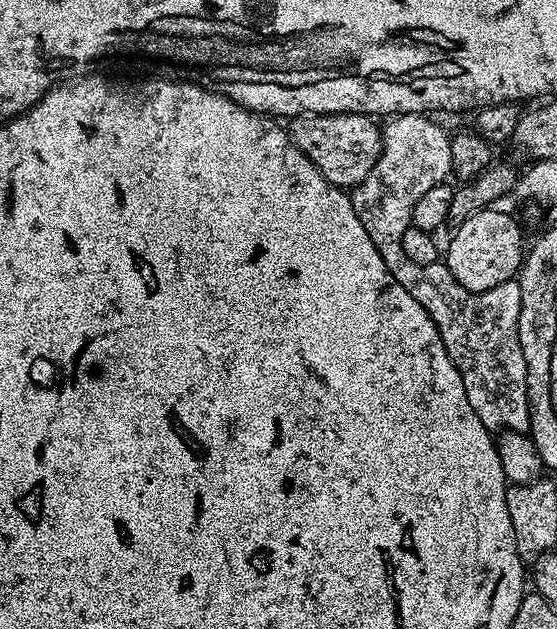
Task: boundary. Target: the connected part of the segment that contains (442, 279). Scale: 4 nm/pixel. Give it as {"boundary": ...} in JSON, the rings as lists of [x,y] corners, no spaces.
{"boundary":[[[399,113],[397,115],[391,116],[390,121],[387,125],[383,124],[381,126],[382,130],[382,150],[380,155],[376,159],[376,167],[372,167],[372,171],[368,171],[368,175],[361,181],[359,185],[353,186],[352,189],[352,200],[354,202],[354,210],[356,215],[360,215],[360,223],[364,223],[364,231],[368,231],[368,239],[372,239],[372,243],[376,243],[376,251],[380,251],[380,259],[384,259],[384,267],[388,267],[388,271],[392,271],[392,279],[396,279],[396,283],[400,283],[400,287],[404,287],[404,291],[408,291],[408,295],[412,295],[412,299],[416,299],[416,303],[420,303],[420,307],[424,307],[424,311],[428,311],[428,315],[432,319],[432,323],[436,323],[436,331],[440,331],[440,339],[444,339],[444,347],[448,351],[448,355],[452,359],[452,363],[456,367],[456,371],[460,371],[460,379],[464,379],[464,391],[468,391],[468,403],[472,403],[472,411],[476,411],[476,415],[480,415],[480,423],[484,423],[484,427],[489,429],[491,434],[497,435],[503,431],[507,433],[525,433],[529,434],[530,432],[530,420],[528,419],[528,383],[526,382],[526,364],[524,363],[524,355],[520,351],[520,335],[518,334],[518,324],[520,323],[520,287],[518,286],[517,280],[505,281],[500,283],[495,287],[495,289],[489,289],[488,291],[480,291],[479,293],[473,293],[468,291],[463,287],[457,279],[452,275],[452,271],[445,265],[445,263],[435,263],[433,265],[421,265],[420,263],[412,263],[412,259],[408,259],[408,255],[404,255],[404,247],[402,246],[402,236],[404,231],[408,228],[411,228],[412,222],[414,220],[414,208],[416,203],[420,203],[420,199],[430,190],[432,187],[443,184],[451,176],[454,164],[452,163],[452,147],[450,146],[451,134],[449,132],[445,133],[440,126],[437,125],[437,120],[431,119],[429,116],[423,115],[421,113]]]}

